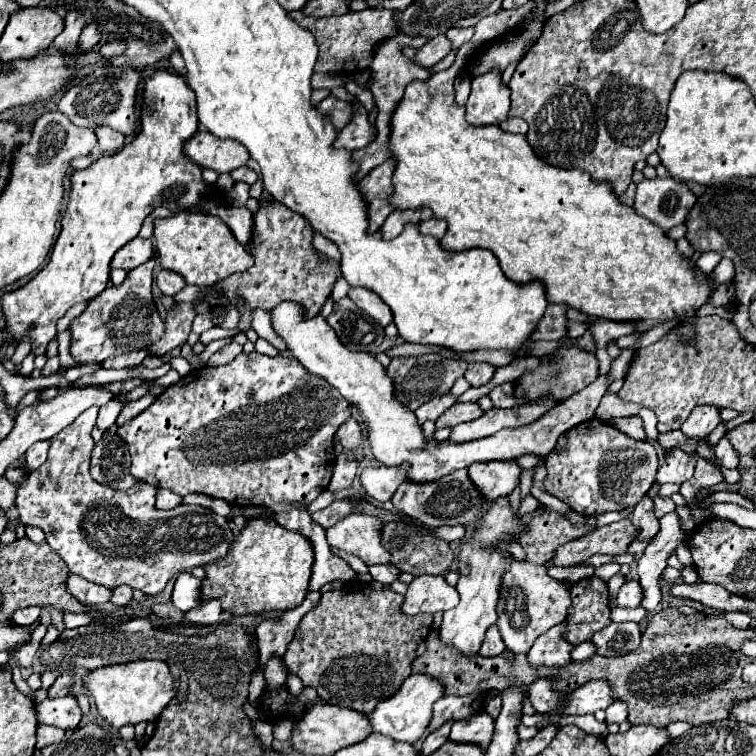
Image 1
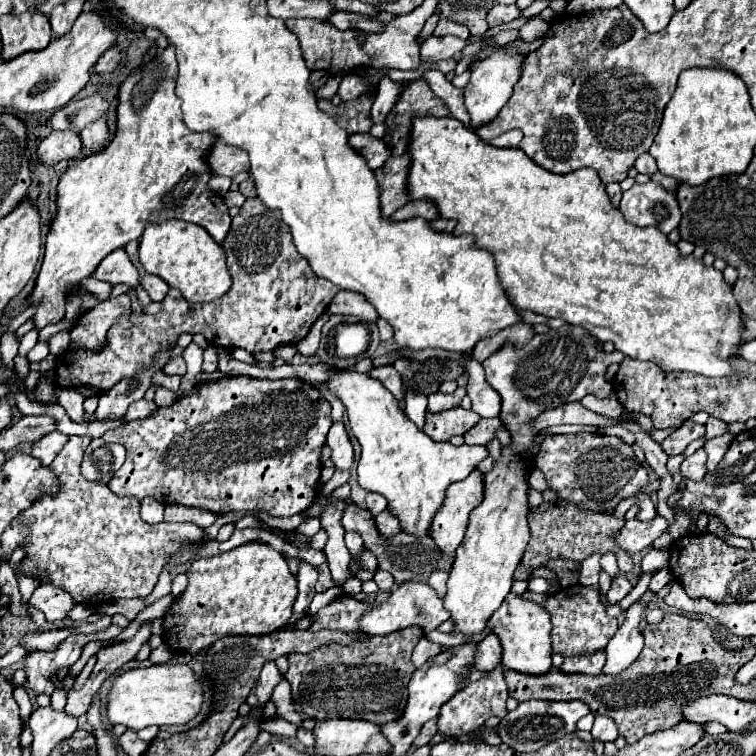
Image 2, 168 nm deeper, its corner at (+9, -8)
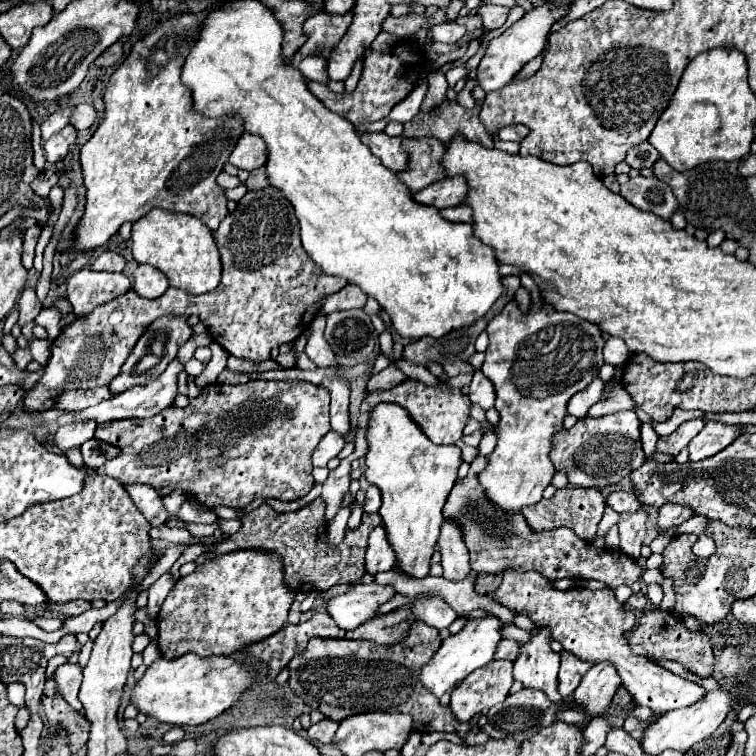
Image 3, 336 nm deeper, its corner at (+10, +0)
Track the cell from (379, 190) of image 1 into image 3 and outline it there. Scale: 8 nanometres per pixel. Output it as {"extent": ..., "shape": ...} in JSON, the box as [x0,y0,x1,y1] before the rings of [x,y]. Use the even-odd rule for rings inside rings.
{"extent":[398,137,446,193],"shape":[[[436,137],[404,139],[404,149],[410,153],[410,165],[408,171],[398,173],[398,177],[404,185],[408,185],[412,193],[446,177],[446,171],[442,167],[446,145]]]}

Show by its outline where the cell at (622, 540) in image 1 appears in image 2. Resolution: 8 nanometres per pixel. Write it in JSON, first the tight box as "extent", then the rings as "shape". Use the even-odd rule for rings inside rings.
{"extent":[611,517,667,555],"shape":[[[655,517],[653,521],[625,521],[623,529],[617,531],[611,539],[613,543],[617,543],[625,553],[635,555],[639,553],[643,547],[651,547],[653,539],[657,539],[663,531],[667,529],[667,521],[663,517]]]}

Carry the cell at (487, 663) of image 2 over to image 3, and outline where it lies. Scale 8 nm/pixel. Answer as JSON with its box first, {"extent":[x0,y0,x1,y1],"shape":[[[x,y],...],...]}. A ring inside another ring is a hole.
{"extent":[496,639,520,661],"shape":[[[508,639],[500,641],[500,645],[498,645],[498,649],[496,649],[496,657],[498,657],[498,659],[516,661],[518,655],[520,655],[520,645],[518,645],[516,641],[508,641]]]}

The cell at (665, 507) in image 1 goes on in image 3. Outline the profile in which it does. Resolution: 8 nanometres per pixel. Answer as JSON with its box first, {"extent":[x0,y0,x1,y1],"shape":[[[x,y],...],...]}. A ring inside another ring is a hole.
{"extent":[606,491,640,513],"shape":[[[612,491],[606,497],[606,505],[612,507],[618,513],[626,513],[626,511],[636,511],[640,507],[640,503],[636,501],[634,493],[626,493],[626,491]]]}

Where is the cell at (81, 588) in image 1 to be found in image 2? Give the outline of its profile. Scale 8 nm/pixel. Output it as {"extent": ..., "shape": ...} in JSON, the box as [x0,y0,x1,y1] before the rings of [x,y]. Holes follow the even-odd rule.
{"extent":[29,585,77,623],"shape":[[[39,585],[33,591],[29,603],[33,607],[41,609],[45,613],[47,621],[51,621],[51,623],[63,621],[69,615],[69,611],[77,605],[73,595],[69,595],[65,589],[61,589],[57,585]]]}

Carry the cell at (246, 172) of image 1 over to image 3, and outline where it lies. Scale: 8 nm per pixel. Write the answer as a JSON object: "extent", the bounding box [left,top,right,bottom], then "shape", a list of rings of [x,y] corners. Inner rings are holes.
{"extent":[246,167,270,189],"shape":[[[260,167],[260,169],[256,169],[256,171],[250,171],[250,177],[248,177],[248,181],[246,181],[246,187],[248,187],[248,189],[262,189],[262,187],[266,187],[266,185],[270,185],[270,183],[268,183],[266,169],[264,169],[264,167]]]}

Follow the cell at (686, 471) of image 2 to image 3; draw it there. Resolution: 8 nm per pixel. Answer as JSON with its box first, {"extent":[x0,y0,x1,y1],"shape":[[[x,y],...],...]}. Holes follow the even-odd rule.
{"extent":[688,421,742,461],"shape":[[[706,421],[704,429],[688,445],[690,461],[702,461],[716,455],[718,451],[734,443],[740,435],[742,435],[742,425],[724,425],[716,421]]]}

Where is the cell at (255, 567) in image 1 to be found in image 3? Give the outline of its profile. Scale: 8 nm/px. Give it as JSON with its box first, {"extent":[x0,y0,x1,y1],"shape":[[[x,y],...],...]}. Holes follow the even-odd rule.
{"extent":[158,551,294,659],"shape":[[[236,551],[228,555],[216,555],[186,577],[176,581],[176,589],[166,597],[158,613],[158,649],[164,659],[176,659],[186,653],[196,655],[232,655],[246,647],[274,635],[286,625],[294,593],[284,589],[284,573],[280,573],[280,561],[268,557],[268,553]]]}

